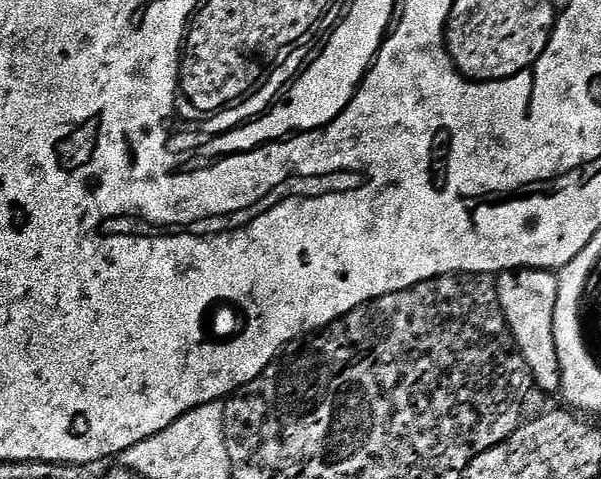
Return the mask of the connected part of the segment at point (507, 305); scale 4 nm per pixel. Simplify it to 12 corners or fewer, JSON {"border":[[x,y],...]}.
{"border":[[514,268],[495,281],[534,387],[562,389],[553,338],[559,278]]}

